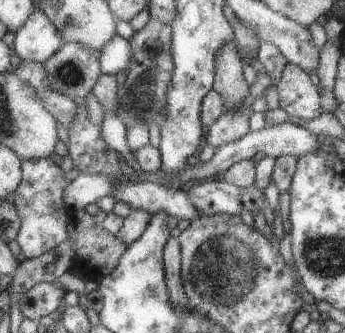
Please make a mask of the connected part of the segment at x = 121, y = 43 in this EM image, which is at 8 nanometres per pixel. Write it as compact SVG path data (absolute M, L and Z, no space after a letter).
M116 34L98 51L101 72L116 75L120 70L130 70L132 51L129 40Z

